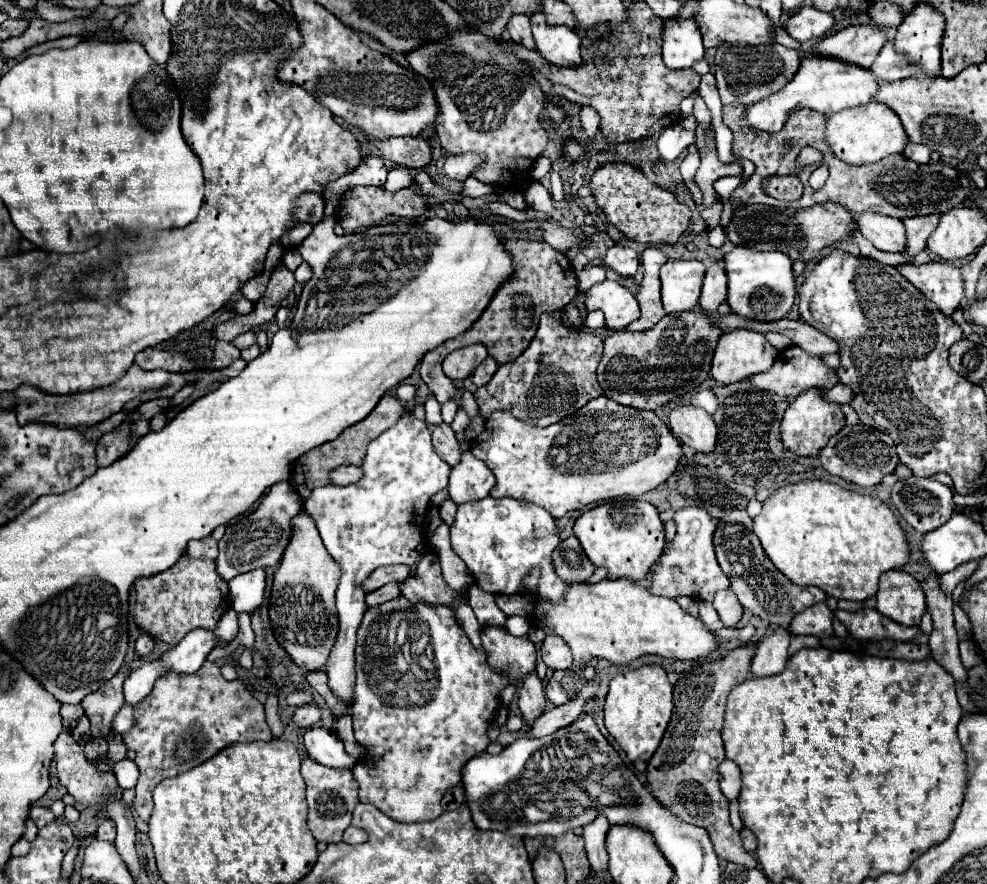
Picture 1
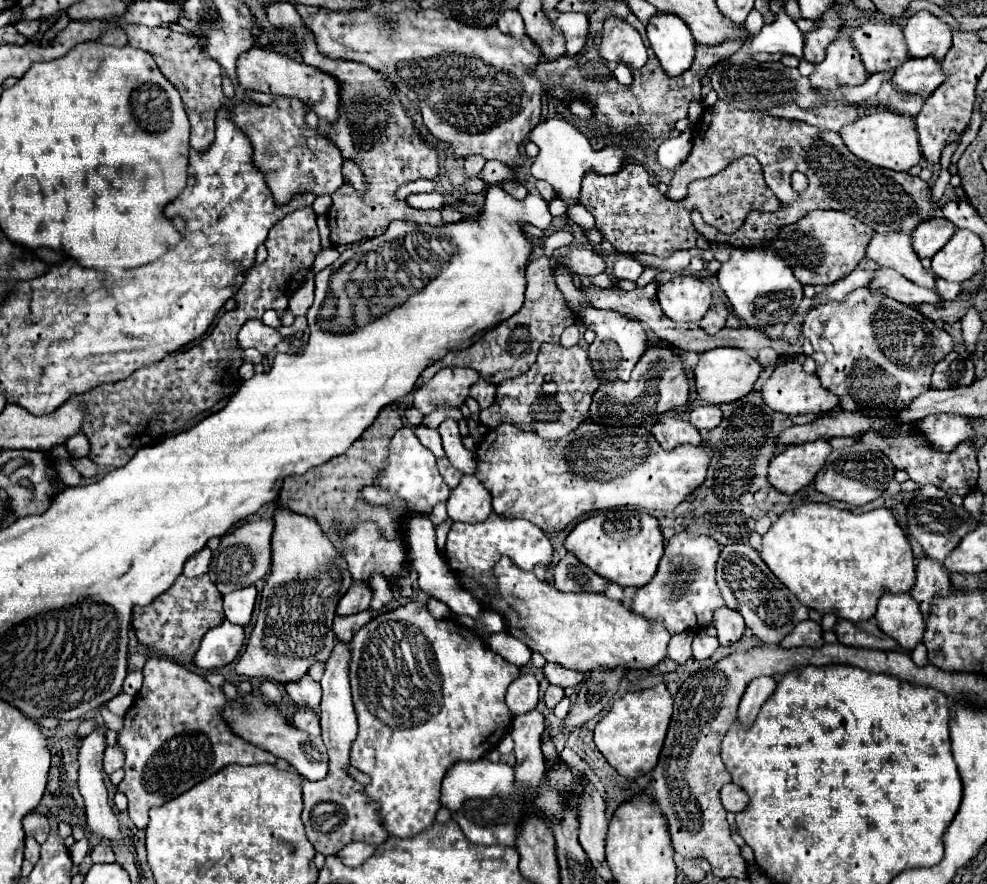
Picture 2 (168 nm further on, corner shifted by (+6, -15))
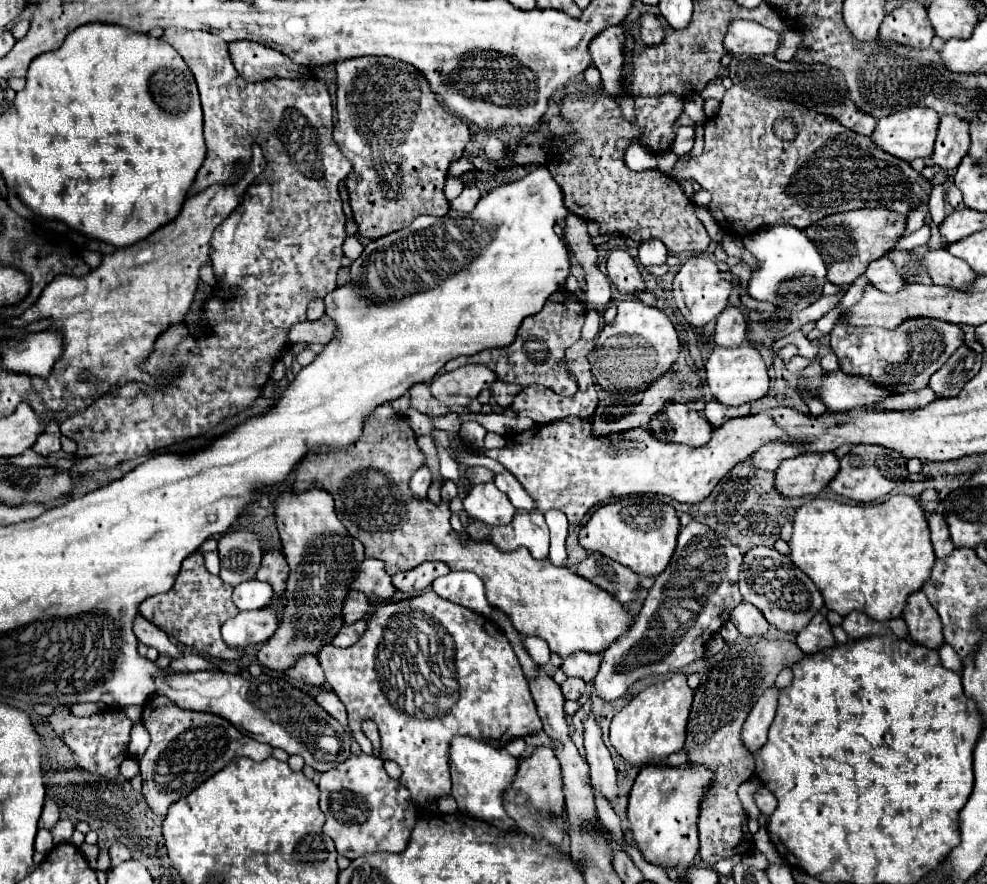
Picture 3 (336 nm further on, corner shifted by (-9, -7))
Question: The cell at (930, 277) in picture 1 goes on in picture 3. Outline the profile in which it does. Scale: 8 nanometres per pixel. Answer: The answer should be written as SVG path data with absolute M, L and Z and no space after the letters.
M887 257L873 261L873 263L867 267L865 277L869 279L869 283L871 283L873 287L877 287L877 289L883 291L883 293L895 293L895 291L901 291L901 289L905 287L903 277L895 271L893 263L891 263Z

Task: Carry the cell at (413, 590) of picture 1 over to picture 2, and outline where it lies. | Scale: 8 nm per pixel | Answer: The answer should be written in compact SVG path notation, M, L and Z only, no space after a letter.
M376 575L376 579L372 579L372 583L368 583L368 585L374 591L374 597L372 597L372 603L370 603L370 607L374 611L380 611L382 607L386 607L394 601L392 587L388 587L388 583L384 583L384 579L380 579L380 575Z

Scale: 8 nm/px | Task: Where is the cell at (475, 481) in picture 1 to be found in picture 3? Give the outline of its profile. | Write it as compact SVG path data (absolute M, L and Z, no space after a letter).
M493 483L473 485L467 497L463 499L463 505L473 519L483 521L487 525L507 525L517 513L509 497Z

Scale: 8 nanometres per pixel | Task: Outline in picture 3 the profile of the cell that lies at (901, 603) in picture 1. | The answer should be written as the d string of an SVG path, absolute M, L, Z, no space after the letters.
M917 591L909 597L903 611L903 619L909 627L909 635L915 643L929 649L939 649L943 645L943 625L937 611L927 601L923 591Z

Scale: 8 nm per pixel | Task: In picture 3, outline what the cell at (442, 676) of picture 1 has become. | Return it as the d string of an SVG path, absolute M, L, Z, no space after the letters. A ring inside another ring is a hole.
M433 591L405 601L377 605L367 621L367 631L355 645L347 649L325 645L317 657L331 688L347 707L349 727L362 752L368 755L373 752L370 740L361 731L362 722L370 719L377 723L381 733L381 759L391 759L401 767L401 783L421 807L451 793L447 747L453 735L481 737L481 741L503 749L509 741L533 735L543 727L523 669L497 625L471 609L445 603ZM425 691L439 701L441 717L425 713Z

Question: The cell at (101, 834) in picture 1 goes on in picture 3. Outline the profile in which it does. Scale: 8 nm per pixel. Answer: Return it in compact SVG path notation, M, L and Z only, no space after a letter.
M115 843L115 845L109 849L109 857L111 857L111 865L117 867L119 863L129 861L129 859L131 859L131 853L129 853L129 849L127 849L123 843Z

